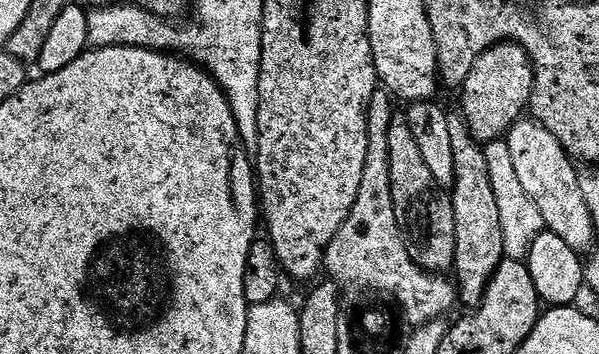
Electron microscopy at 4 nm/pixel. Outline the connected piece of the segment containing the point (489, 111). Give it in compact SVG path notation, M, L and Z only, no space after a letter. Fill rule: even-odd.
M498 43L490 47L469 69L469 77L461 84L463 108L461 114L471 135L484 145L502 140L514 123L524 118L531 106L535 70L526 49L520 43Z

